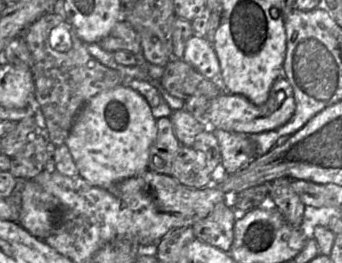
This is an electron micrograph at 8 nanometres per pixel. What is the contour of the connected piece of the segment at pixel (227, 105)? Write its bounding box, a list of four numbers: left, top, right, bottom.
[203,68,296,134]

